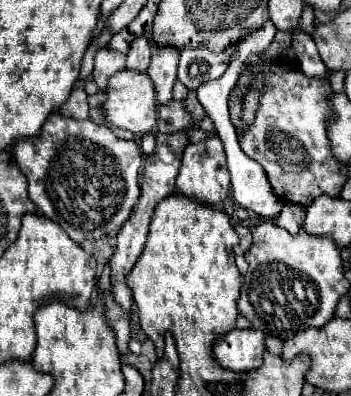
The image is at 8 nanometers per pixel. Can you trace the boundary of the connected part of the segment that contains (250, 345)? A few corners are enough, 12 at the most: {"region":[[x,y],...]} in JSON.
{"region":[[232,329],[214,345],[214,361],[230,371],[262,365],[264,333]]}

